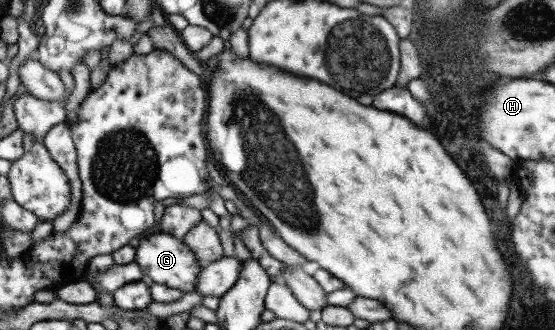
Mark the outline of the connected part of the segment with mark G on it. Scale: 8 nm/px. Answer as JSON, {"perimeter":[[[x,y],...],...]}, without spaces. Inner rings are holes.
{"perimeter":[[[155,230],[152,235],[148,233],[146,236],[139,237],[138,246],[134,250],[136,250],[134,262],[142,270],[147,282],[159,283],[166,287],[179,289],[183,293],[194,292],[201,267],[198,260],[196,260],[196,256],[181,240],[165,232]]]}

